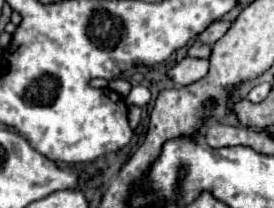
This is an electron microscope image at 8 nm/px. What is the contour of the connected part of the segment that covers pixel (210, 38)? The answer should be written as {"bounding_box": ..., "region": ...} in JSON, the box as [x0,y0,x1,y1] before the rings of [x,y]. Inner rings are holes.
{"bounding_box":[198,21,232,45],"region":[[[214,21],[198,39],[200,39],[202,43],[214,45],[218,39],[222,39],[222,35],[226,35],[226,31],[230,29],[230,25],[232,25],[232,23],[228,23],[228,21]]]}

